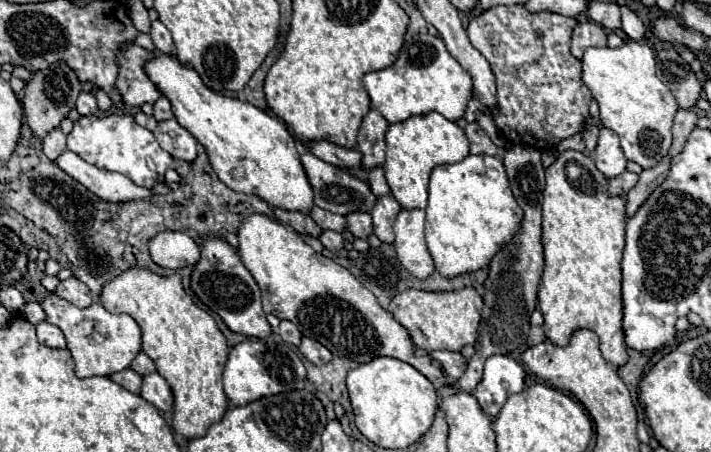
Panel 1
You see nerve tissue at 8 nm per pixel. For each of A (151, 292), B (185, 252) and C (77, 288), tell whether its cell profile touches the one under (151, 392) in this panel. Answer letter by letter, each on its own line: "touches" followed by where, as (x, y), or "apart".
A: touches (169, 385)
B: apart
C: apart

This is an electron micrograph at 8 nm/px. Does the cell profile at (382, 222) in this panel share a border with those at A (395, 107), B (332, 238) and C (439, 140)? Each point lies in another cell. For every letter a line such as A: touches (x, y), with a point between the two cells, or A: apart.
A: apart
B: apart
C: touches (396, 200)

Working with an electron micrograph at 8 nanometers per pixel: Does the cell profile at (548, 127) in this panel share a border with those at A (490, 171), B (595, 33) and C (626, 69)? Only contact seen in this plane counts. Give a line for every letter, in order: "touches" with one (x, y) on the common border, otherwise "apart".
A: apart
B: touches (570, 42)
C: touches (584, 83)

